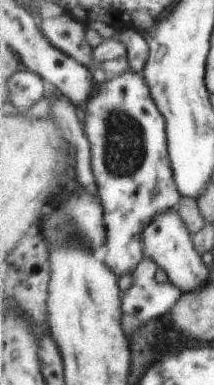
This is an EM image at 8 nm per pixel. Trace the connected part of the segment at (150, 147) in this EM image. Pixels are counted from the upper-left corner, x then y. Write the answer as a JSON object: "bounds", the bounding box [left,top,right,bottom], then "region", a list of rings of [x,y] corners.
{"bounds":[85,70,183,278],"region":[[[128,70],[117,77],[107,77],[86,105],[85,134],[91,144],[91,167],[96,177],[97,194],[103,201],[107,223],[107,244],[101,257],[120,278],[134,274],[140,261],[146,258],[143,239],[145,228],[157,216],[176,209],[183,194],[176,184],[169,156],[167,120],[156,106],[144,75]]]}

